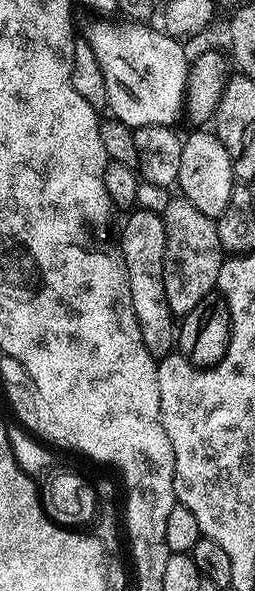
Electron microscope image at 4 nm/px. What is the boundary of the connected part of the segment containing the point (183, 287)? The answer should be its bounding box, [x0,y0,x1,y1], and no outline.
[160,194,224,317]

